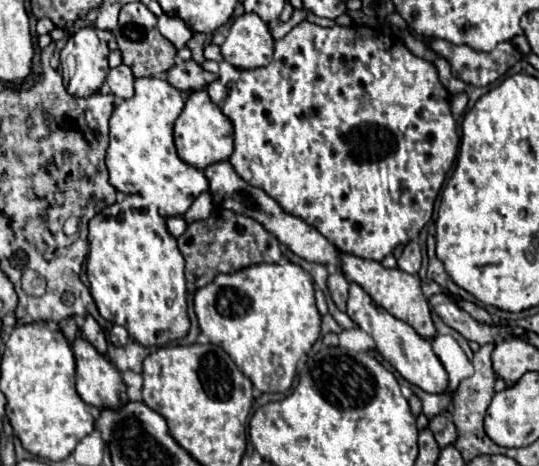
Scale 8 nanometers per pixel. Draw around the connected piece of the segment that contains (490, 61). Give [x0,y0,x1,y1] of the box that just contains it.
[427,38,521,86]

